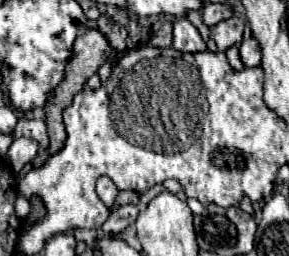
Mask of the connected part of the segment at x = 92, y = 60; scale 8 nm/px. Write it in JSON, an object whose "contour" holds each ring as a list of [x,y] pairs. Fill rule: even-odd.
{"contour":[[[89,28],[83,36],[79,36],[79,38],[75,40],[75,44],[73,44],[73,52],[75,52],[75,56],[67,62],[67,74],[65,74],[65,80],[55,88],[55,96],[53,96],[53,100],[45,106],[45,114],[47,114],[47,130],[49,130],[51,146],[45,150],[45,156],[37,156],[37,158],[33,160],[33,166],[35,166],[35,168],[41,168],[41,166],[45,164],[45,160],[49,160],[49,156],[57,154],[57,152],[63,148],[65,138],[67,138],[67,134],[65,134],[65,124],[63,124],[63,110],[71,104],[73,94],[81,92],[83,86],[85,86],[85,82],[87,82],[87,80],[89,80],[89,78],[91,78],[91,76],[93,76],[93,74],[95,74],[95,72],[107,62],[109,54],[111,54],[111,46],[109,46],[109,42],[107,42],[107,38],[105,38],[103,32]]]}

